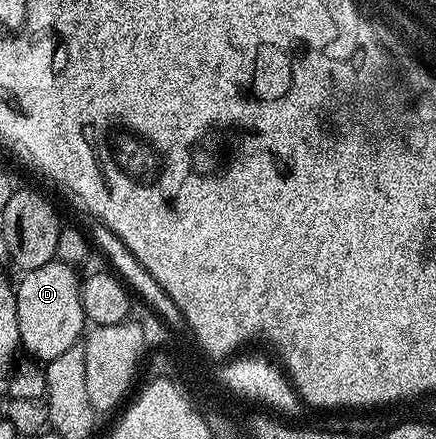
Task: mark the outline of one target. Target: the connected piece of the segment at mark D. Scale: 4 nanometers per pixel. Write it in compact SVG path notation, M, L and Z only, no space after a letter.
M54 261L24 272L20 276L21 284L16 284L21 347L29 350L34 360L48 361L59 357L59 353L67 353L67 349L78 346L86 330L87 320L81 304L82 280L73 271L76 270L70 264Z

